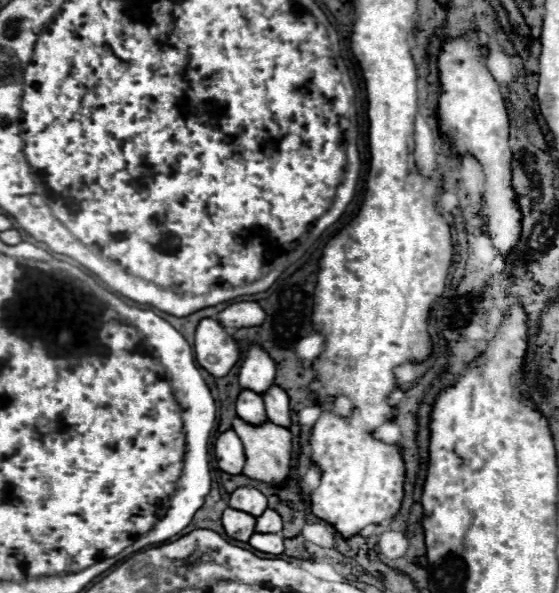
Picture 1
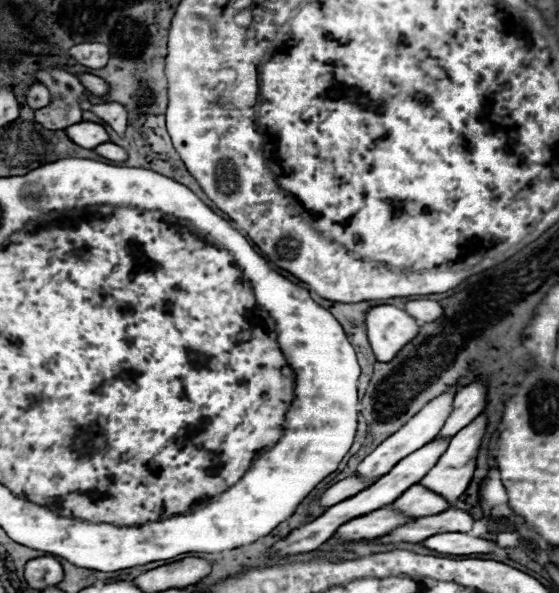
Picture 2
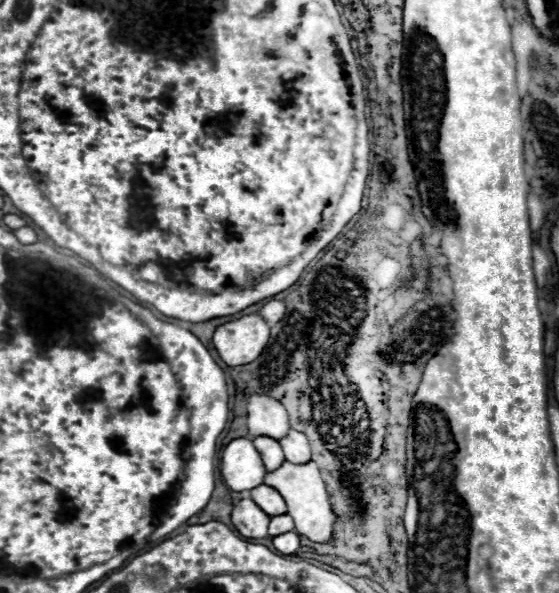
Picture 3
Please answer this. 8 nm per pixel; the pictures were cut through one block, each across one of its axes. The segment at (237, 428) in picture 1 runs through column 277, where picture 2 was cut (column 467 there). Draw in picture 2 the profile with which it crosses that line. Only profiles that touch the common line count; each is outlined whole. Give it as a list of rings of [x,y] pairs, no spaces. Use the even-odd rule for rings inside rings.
[[[482,412],[478,418],[474,418],[466,428],[462,428],[452,440],[450,440],[450,446],[448,450],[442,454],[442,458],[438,460],[438,464],[420,480],[420,484],[424,484],[426,488],[430,488],[432,492],[438,492],[440,496],[444,496],[450,504],[454,504],[462,494],[464,490],[468,488],[470,484],[470,478],[476,470],[476,456],[478,456],[478,448],[480,448],[480,442],[482,442],[482,436],[486,432],[486,414]]]

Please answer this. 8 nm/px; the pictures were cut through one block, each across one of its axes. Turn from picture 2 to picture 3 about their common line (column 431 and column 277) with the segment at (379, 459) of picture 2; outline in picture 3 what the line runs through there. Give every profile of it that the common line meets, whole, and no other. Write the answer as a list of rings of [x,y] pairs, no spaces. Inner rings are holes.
[[[252,394],[248,400],[248,436],[272,436],[272,440],[282,440],[288,434],[288,414],[286,408],[266,396]]]

